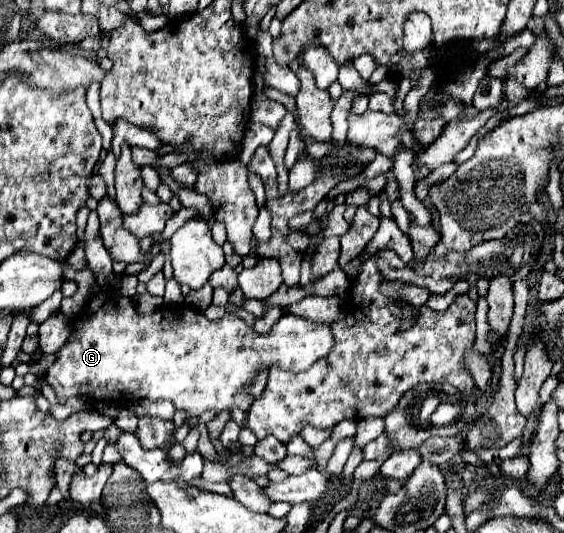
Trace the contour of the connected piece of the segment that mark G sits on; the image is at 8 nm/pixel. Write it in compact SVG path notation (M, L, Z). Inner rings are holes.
M101 291L93 297L93 311L87 309L75 319L71 335L57 351L57 361L45 373L45 381L53 387L59 403L65 403L69 397L117 401L169 399L175 409L183 409L191 417L199 417L209 409L217 413L231 411L233 407L247 411L253 399L243 391L243 387L251 383L259 369L279 363L283 369L295 373L305 371L311 367L311 363L315 363L315 359L327 355L331 343L331 331L325 323L311 323L291 313L281 315L273 329L261 335L247 327L247 323L235 313L229 313L217 321L211 321L203 313L195 313L191 309L187 309L187 315L173 309L157 309L151 315L141 315L129 297L117 297L115 291Z

